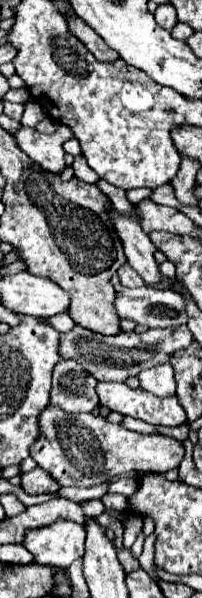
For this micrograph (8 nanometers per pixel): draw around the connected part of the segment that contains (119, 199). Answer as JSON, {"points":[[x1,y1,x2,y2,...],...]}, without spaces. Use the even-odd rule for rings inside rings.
{"points":[[100,180,100,182,98,182,98,188,100,188,102,194,108,196,108,200,112,202,112,206,114,206,116,210,122,210,122,212,130,212,130,210,132,210,132,208,130,208,130,202,126,200,126,190,116,188,116,186,110,186,106,180]]}

